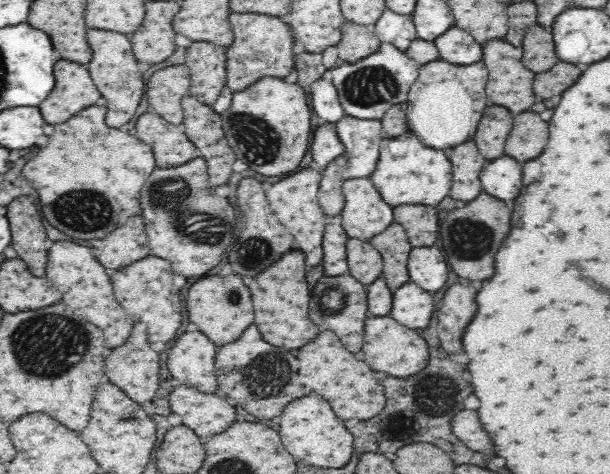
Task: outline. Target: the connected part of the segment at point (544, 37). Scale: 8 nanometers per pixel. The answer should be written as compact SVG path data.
M529 26L523 40L523 62L533 72L549 70L555 62L555 50L553 50L553 36L543 26Z

